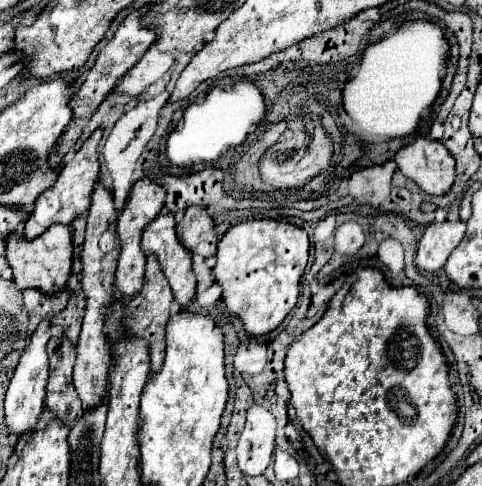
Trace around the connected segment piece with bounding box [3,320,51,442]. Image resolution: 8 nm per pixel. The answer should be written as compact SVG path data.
M45 320L39 324L37 332L31 336L29 346L25 348L15 374L11 378L11 384L7 388L7 396L5 396L5 424L9 428L9 438L15 442L17 438L21 438L23 434L29 434L35 428L35 422L39 422L39 414L43 412L43 402L45 402L45 384L49 378L49 358L47 358L47 342L51 338L51 322Z

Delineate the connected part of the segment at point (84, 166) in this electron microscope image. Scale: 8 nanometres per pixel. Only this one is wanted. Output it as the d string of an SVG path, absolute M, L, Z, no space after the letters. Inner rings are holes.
M95 130L87 140L85 144L81 146L81 150L75 154L75 158L71 162L67 162L63 166L63 170L59 172L55 184L51 188L47 188L37 200L35 200L35 208L31 212L31 218L27 220L25 224L25 230L23 230L23 238L25 240L33 240L37 236L41 236L49 226L53 224L71 224L75 220L75 216L83 214L89 210L89 204L91 204L91 192L97 184L97 174L99 174L99 162L97 162L97 144L101 140L101 134L103 130Z

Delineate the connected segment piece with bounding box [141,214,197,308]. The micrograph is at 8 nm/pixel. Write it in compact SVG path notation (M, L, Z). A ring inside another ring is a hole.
M159 214L155 218L155 222L151 222L145 230L143 230L143 240L141 240L141 250L145 252L145 256L153 254L159 264L161 264L161 270L165 274L165 278L169 280L169 286L173 290L173 298L175 302L181 306L181 308L187 308L193 298L195 298L195 286L197 286L197 280L195 280L195 274L191 270L191 252L187 252L183 246L179 246L181 242L177 240L177 234L175 234L175 218L171 214Z

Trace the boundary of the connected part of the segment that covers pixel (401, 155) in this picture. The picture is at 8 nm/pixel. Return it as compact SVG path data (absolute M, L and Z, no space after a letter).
M417 138L397 152L395 162L425 194L447 194L455 182L455 158L437 140Z

